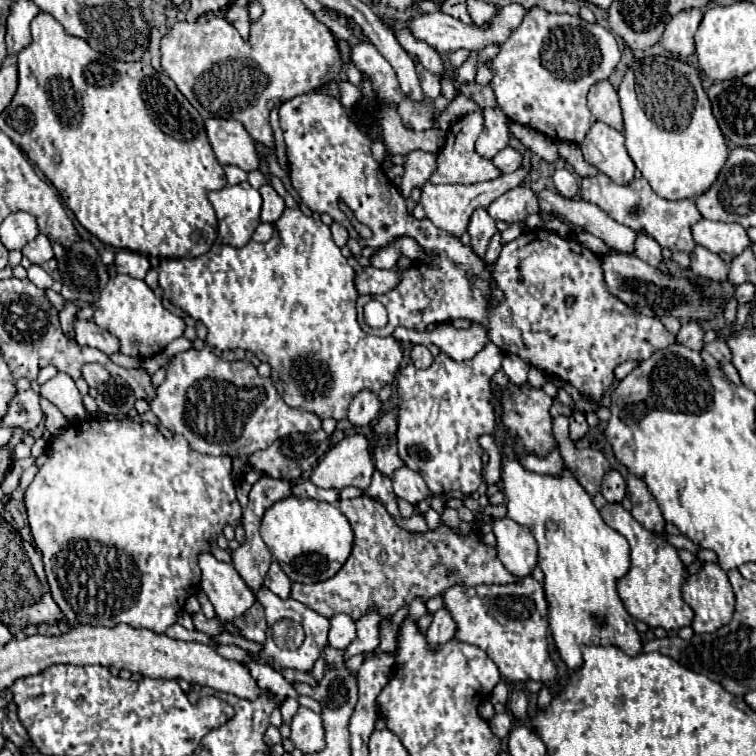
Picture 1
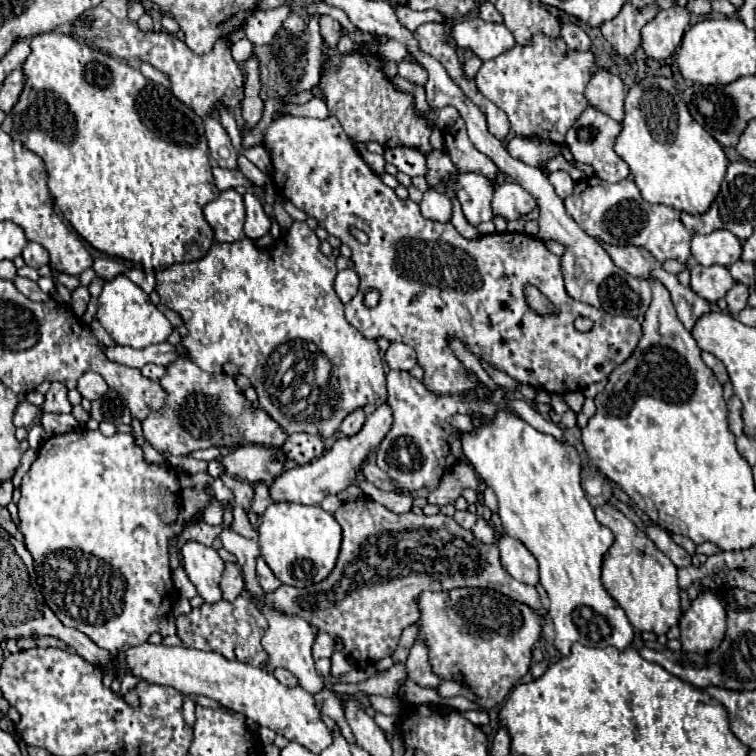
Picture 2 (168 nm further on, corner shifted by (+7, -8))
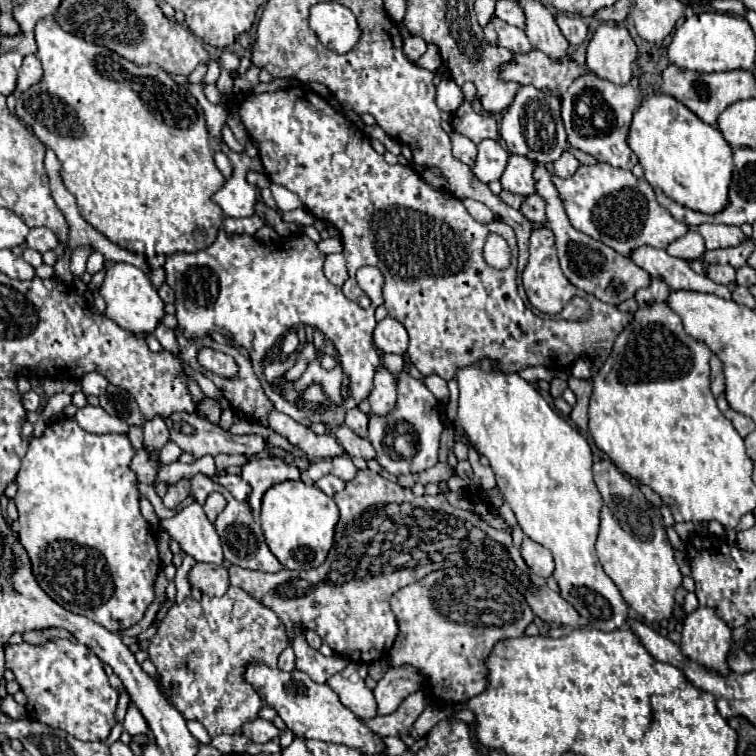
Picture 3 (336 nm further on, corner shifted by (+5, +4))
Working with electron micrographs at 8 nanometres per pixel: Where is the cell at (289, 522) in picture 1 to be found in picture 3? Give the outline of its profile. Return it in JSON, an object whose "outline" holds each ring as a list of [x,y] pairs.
{"outline":[[[280,482],[262,498],[262,532],[270,552],[288,570],[312,570],[320,566],[334,544],[338,506],[320,488],[304,482]]]}

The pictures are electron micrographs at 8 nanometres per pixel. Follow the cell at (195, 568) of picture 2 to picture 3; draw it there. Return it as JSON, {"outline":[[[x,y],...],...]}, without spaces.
{"outline":[[[198,502],[184,506],[172,518],[162,519],[159,524],[151,526],[151,530],[157,533],[159,527],[168,530],[168,534],[182,546],[182,552],[192,556],[196,562],[224,562],[220,536]]]}

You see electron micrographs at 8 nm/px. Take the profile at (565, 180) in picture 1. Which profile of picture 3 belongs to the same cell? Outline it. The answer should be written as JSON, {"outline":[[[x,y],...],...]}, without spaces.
{"outline":[[[564,152],[556,162],[554,162],[554,176],[558,178],[570,178],[576,170],[578,170],[578,160],[570,154],[570,152]]]}

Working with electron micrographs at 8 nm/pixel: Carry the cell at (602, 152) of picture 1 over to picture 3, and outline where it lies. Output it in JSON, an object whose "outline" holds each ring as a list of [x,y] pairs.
{"outline":[[[586,72],[586,76],[580,76],[578,80],[574,80],[574,84],[570,84],[566,96],[562,98],[562,122],[568,134],[568,144],[594,156],[596,160],[608,162],[616,168],[632,170],[638,158],[628,148],[626,134],[634,108],[638,108],[638,104],[640,88],[636,76],[632,76],[630,84],[616,86],[608,80],[598,80],[598,76],[594,76],[592,72]]]}

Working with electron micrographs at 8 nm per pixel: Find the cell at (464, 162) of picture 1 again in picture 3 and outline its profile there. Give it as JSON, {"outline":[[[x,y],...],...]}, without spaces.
{"outline":[[[466,82],[462,86],[464,90],[464,104],[454,112],[452,116],[452,128],[454,132],[474,140],[474,144],[480,144],[482,140],[490,138],[490,140],[498,140],[498,128],[496,128],[496,118],[494,116],[478,116],[472,110],[472,100],[477,95],[476,86],[472,82]]]}

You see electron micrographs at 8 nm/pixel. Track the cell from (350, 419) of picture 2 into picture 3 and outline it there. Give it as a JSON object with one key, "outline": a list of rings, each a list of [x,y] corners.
{"outline":[[[352,408],[352,410],[346,412],[344,424],[346,424],[348,428],[352,428],[358,436],[362,436],[362,438],[368,436],[368,428],[366,428],[366,426],[368,426],[368,416],[366,416],[364,412],[360,412],[358,408]]]}

